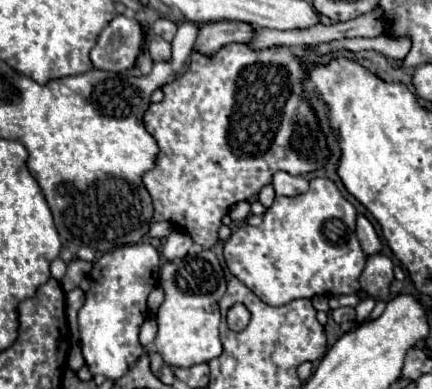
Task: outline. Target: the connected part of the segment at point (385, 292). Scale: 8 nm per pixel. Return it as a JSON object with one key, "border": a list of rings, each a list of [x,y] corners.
{"border":[[[371,255],[361,273],[361,289],[373,299],[389,297],[389,283],[393,281],[393,263],[385,255]]]}

